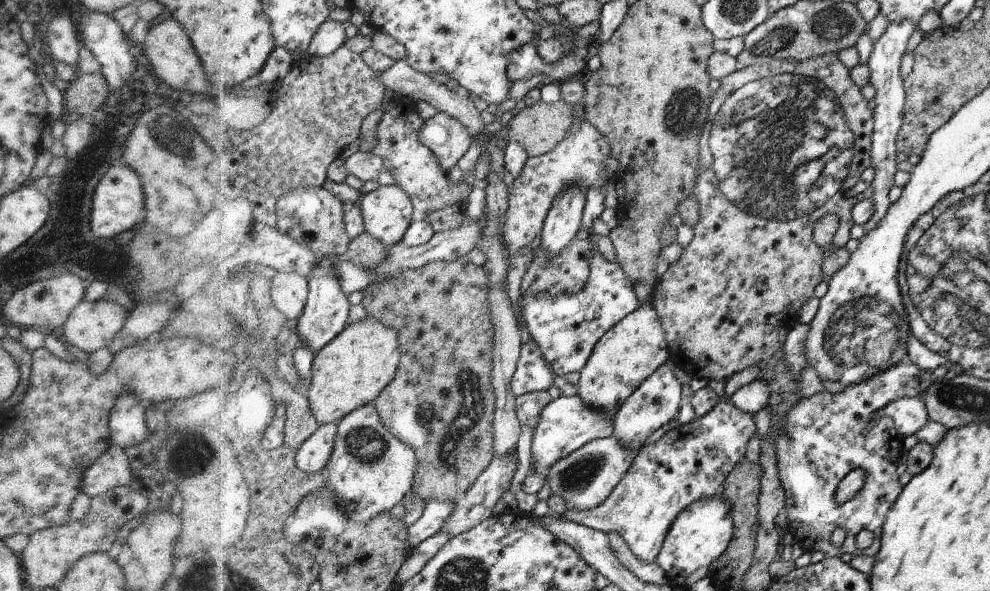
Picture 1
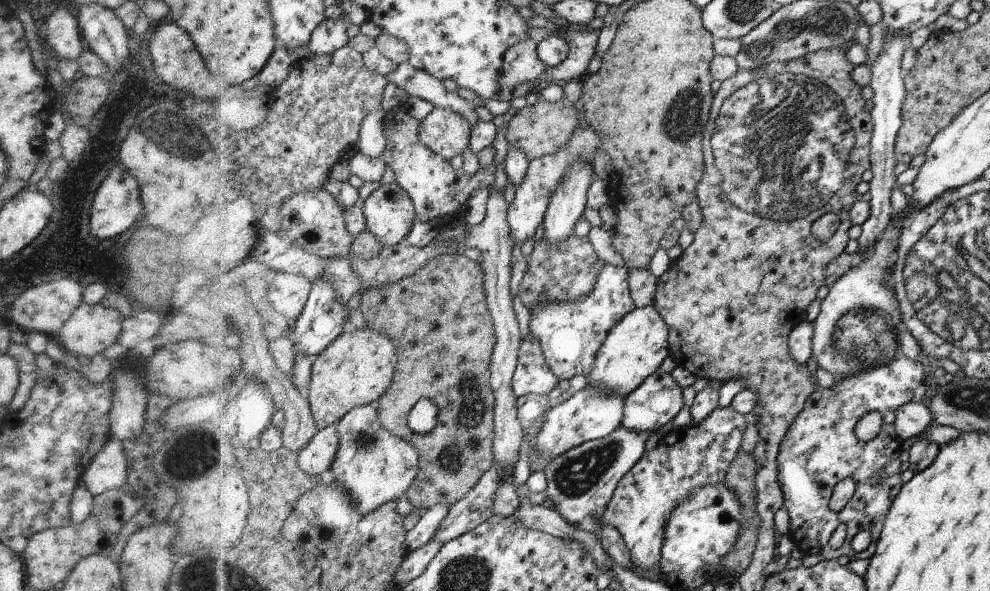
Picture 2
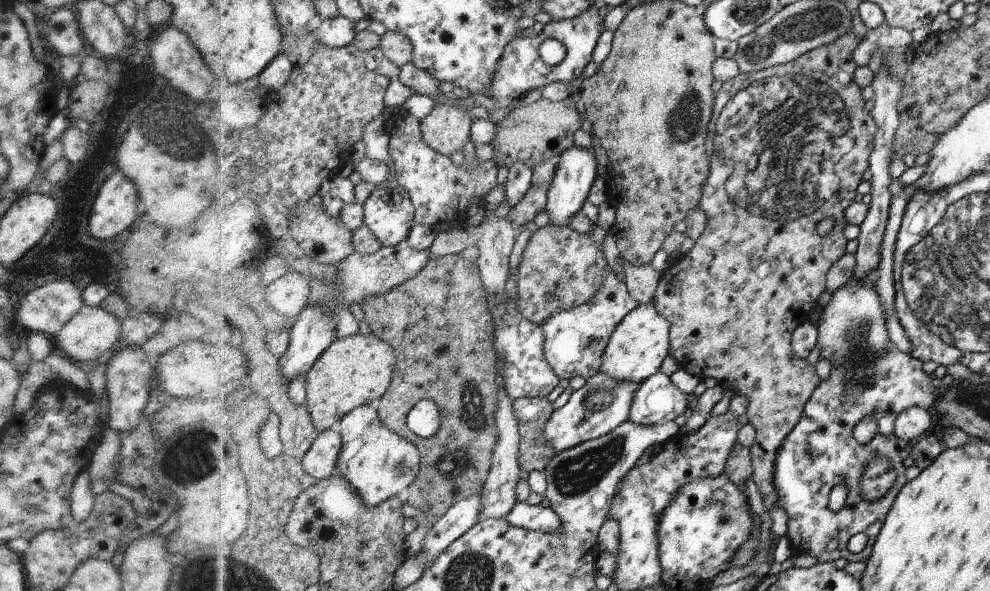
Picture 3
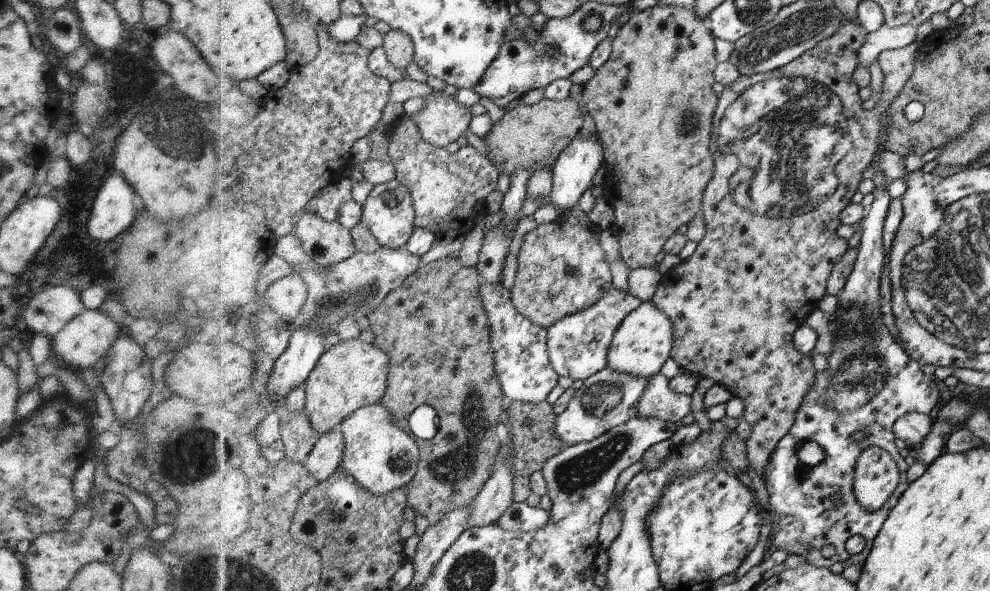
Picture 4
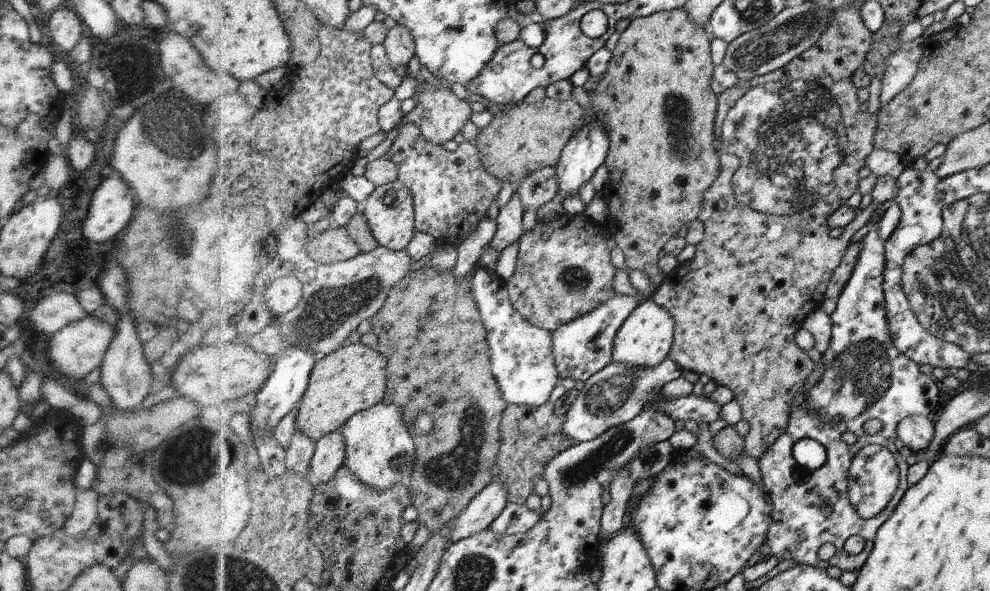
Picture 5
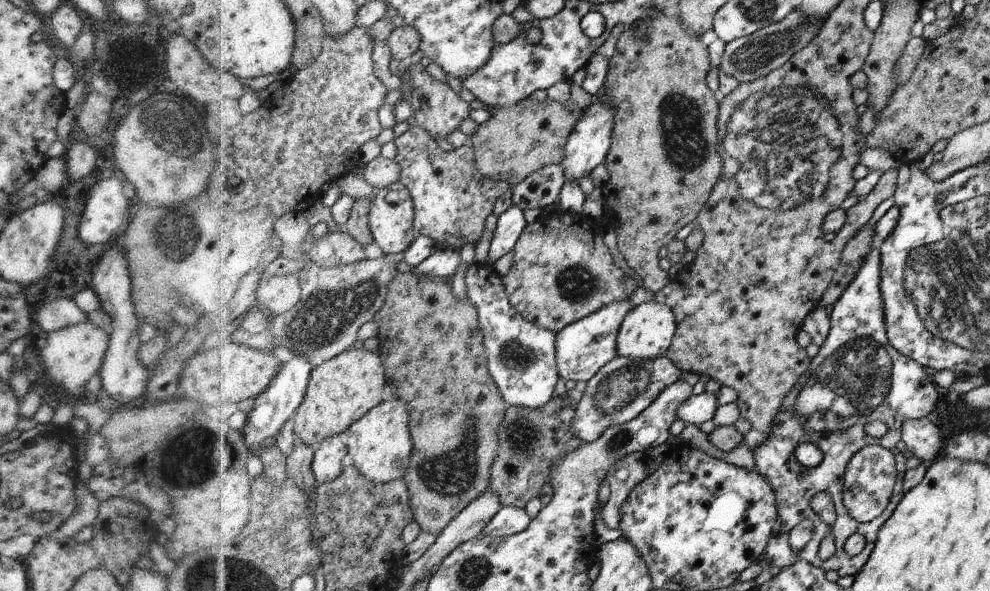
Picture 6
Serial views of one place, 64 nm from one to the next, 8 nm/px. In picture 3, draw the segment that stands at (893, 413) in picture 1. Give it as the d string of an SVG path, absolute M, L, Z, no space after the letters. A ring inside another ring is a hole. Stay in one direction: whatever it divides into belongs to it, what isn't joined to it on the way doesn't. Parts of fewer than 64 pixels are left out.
M920 407L903 410L895 420L895 435L899 443L904 445L910 440L920 438L936 427L935 415Z

